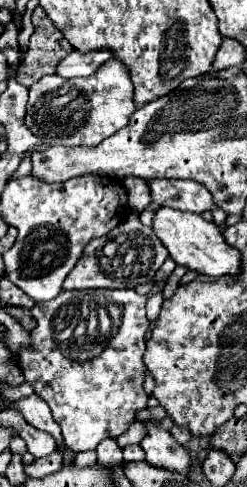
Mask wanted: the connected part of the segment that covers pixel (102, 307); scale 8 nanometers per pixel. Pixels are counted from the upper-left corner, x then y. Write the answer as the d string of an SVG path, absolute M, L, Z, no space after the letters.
M74 290L74 292L60 292L56 298L52 298L52 302L38 302L32 308L32 316L36 318L38 326L30 332L30 350L22 350L20 352L20 368L22 374L26 378L28 384L34 386L36 394L50 406L54 420L58 422L58 426L62 428L62 436L64 442L70 450L74 452L86 452L86 450L96 450L96 446L104 440L104 438L118 438L120 434L124 434L132 422L136 422L136 412L148 406L148 396L142 388L144 382L144 374L148 372L144 366L144 350L146 350L146 342L144 342L144 334L148 328L148 318L146 318L146 296L140 296L136 290Z

